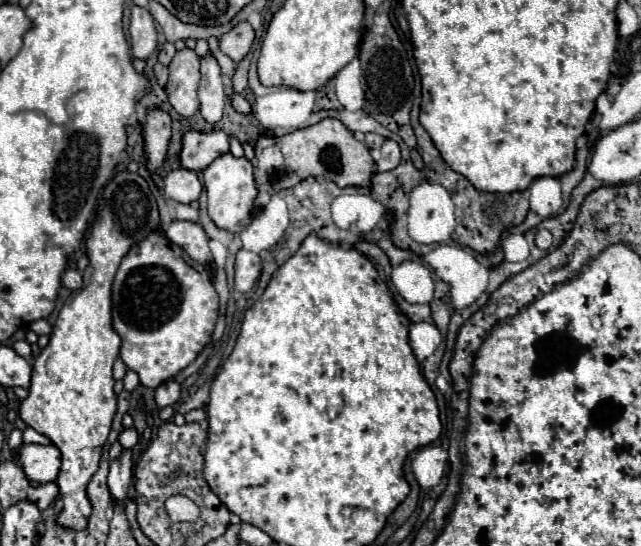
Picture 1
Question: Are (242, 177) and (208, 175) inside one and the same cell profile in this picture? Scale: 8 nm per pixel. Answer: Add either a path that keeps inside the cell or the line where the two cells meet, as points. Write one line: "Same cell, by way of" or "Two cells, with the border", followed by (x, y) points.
Same cell, by way of (222, 173)

